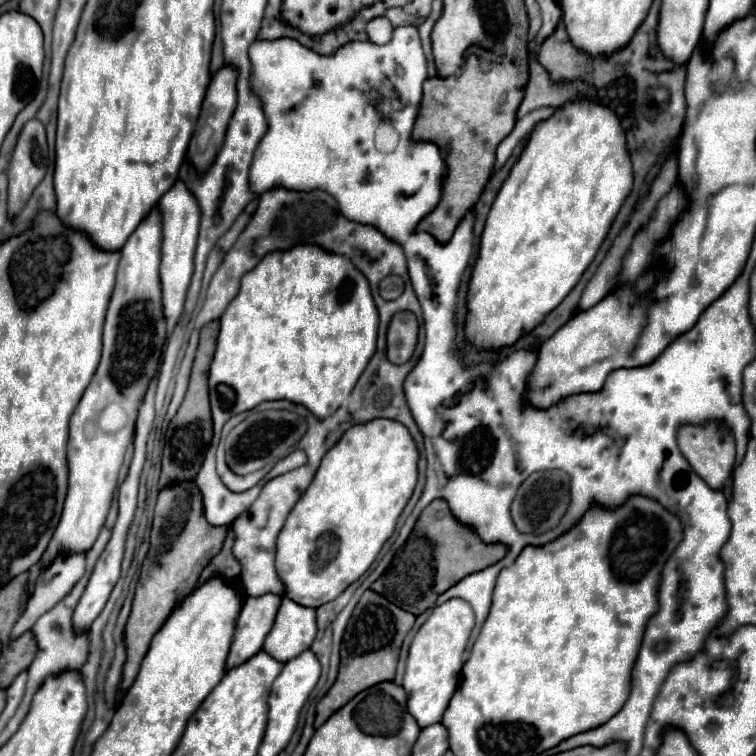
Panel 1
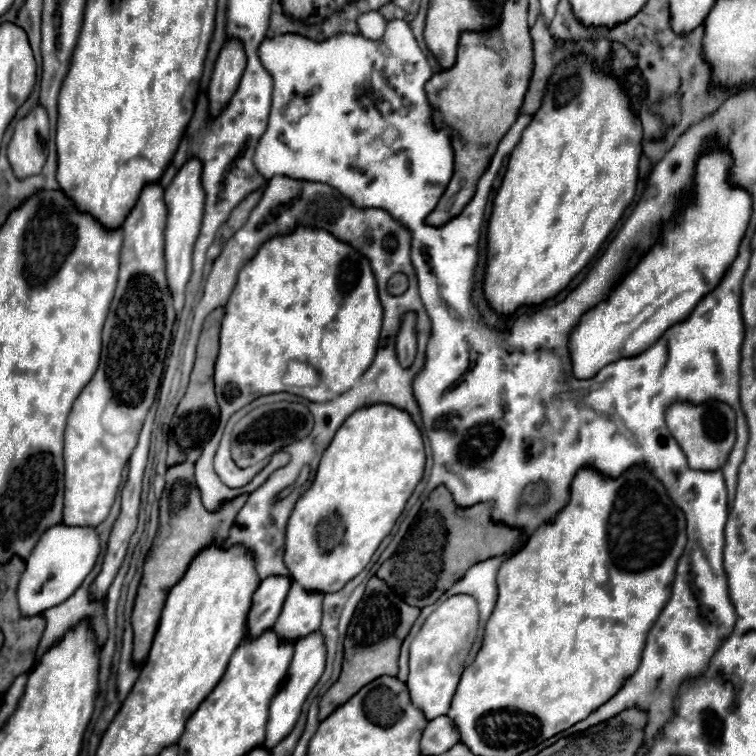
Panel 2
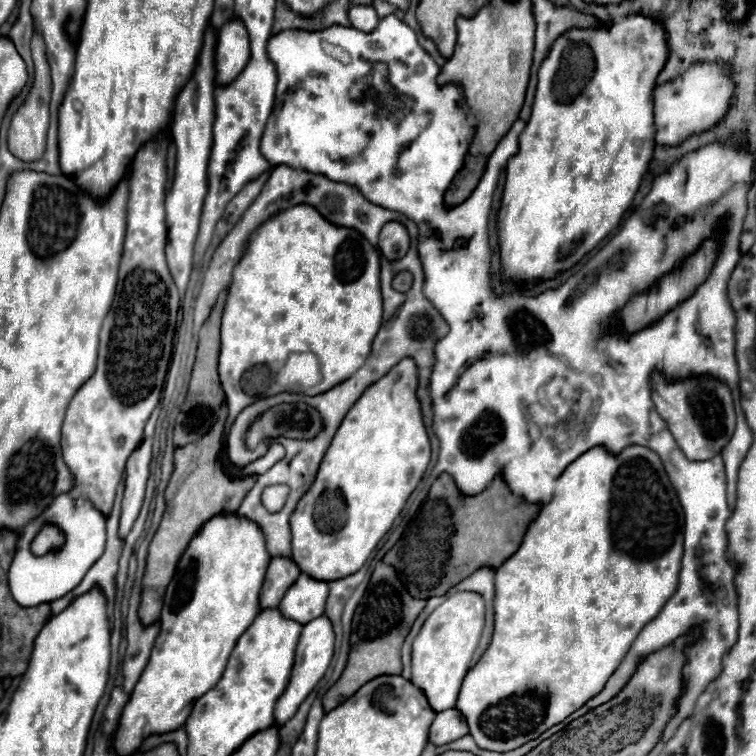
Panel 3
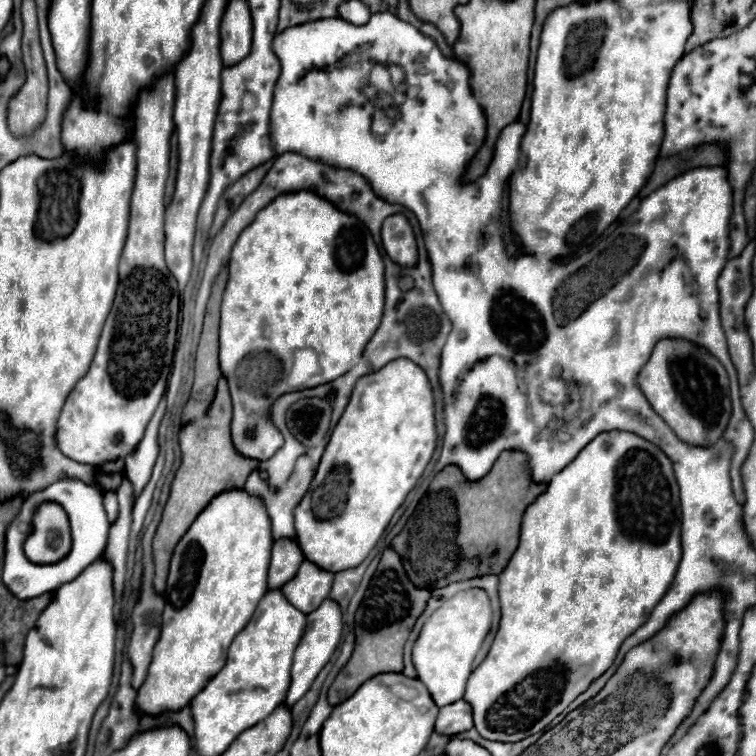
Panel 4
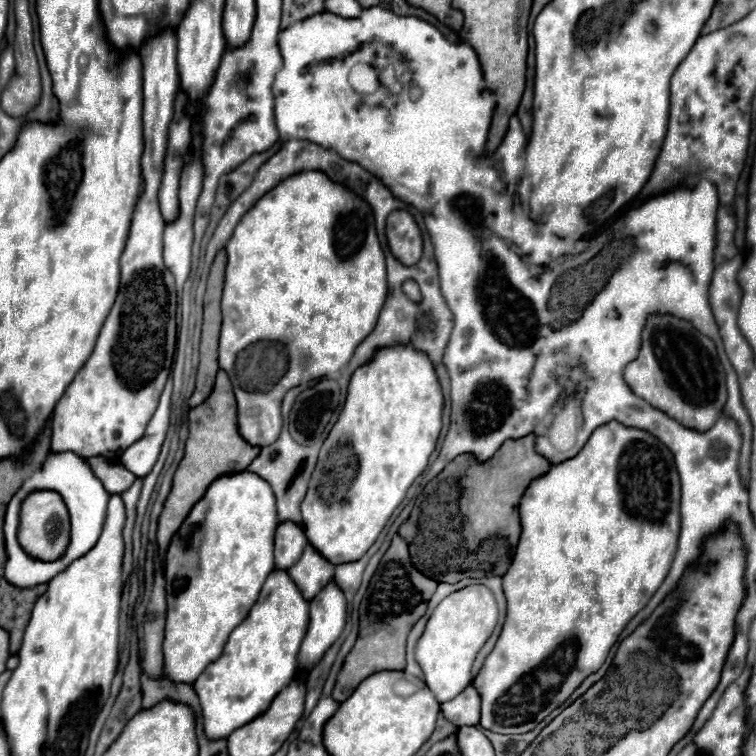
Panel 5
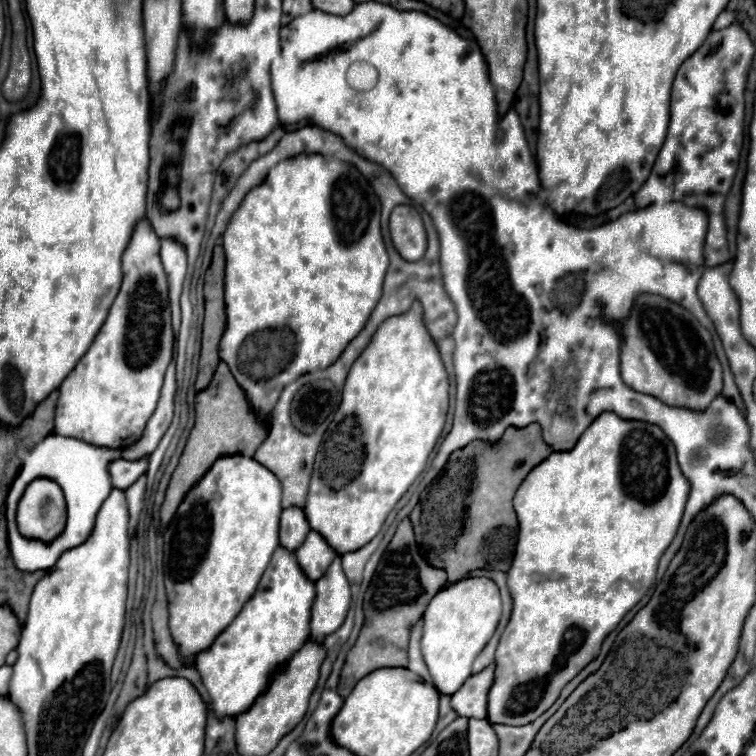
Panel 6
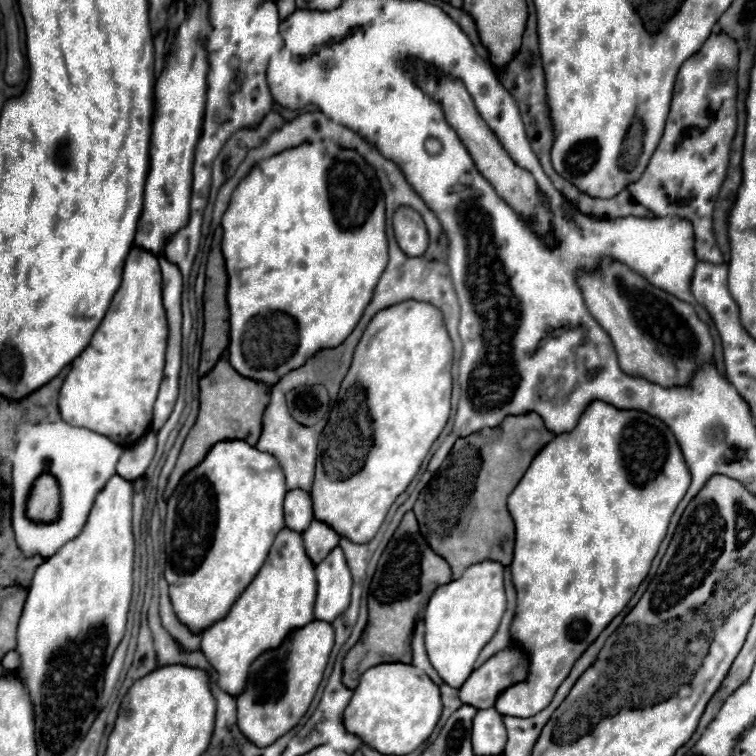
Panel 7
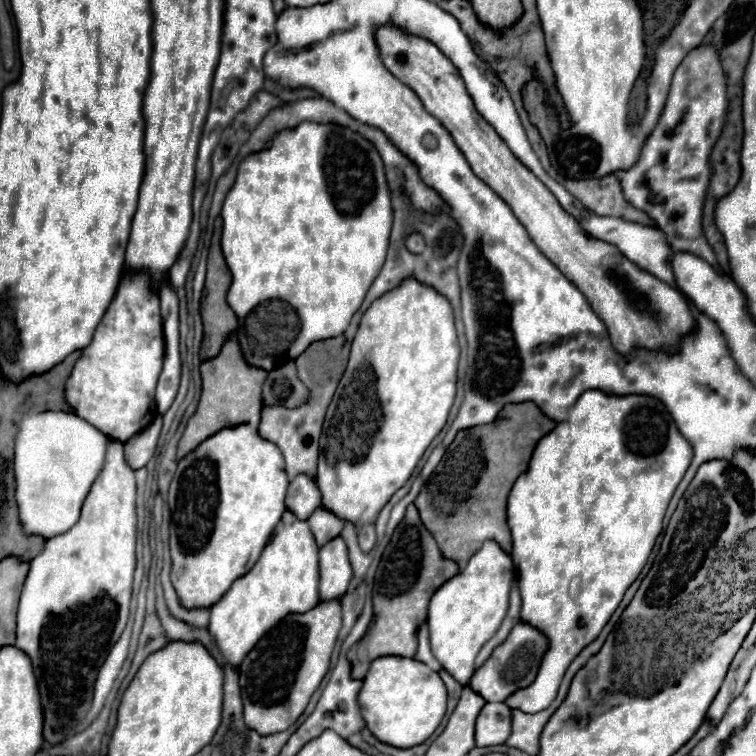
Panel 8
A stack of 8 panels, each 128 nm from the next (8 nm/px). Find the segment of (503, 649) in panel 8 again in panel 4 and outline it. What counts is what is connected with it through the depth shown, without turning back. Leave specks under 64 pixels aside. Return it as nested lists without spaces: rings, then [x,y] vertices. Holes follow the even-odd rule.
[[[456,700],[454,704],[442,706],[438,712],[438,720],[434,724],[434,730],[440,734],[460,734],[474,726],[472,718],[472,706],[466,700]]]

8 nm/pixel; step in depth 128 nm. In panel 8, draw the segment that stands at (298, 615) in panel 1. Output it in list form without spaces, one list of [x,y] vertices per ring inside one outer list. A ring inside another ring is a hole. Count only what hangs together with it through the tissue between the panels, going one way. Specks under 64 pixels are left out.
[[[318,506],[308,520],[310,520],[310,528],[314,528],[314,534],[318,536],[318,546],[322,546],[322,544],[326,544],[326,540],[332,540],[334,536],[338,536],[344,526],[342,518],[338,518],[336,514],[328,512],[322,506]]]

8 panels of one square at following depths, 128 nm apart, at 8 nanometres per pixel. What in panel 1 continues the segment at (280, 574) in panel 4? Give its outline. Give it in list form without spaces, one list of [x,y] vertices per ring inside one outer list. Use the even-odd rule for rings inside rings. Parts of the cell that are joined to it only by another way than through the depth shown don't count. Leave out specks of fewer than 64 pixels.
[[[262,594],[262,596],[250,596],[244,602],[244,608],[240,612],[240,618],[236,622],[236,632],[228,656],[228,670],[232,666],[238,666],[252,658],[264,644],[276,612],[282,604],[282,596],[278,594]]]

